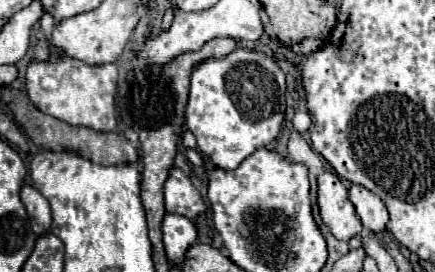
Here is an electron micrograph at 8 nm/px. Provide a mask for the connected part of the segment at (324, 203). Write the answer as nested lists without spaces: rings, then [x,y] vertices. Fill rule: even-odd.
[[[324,172],[318,178],[318,206],[324,224],[338,240],[350,240],[360,236],[362,222],[348,198],[348,188],[334,172]]]

